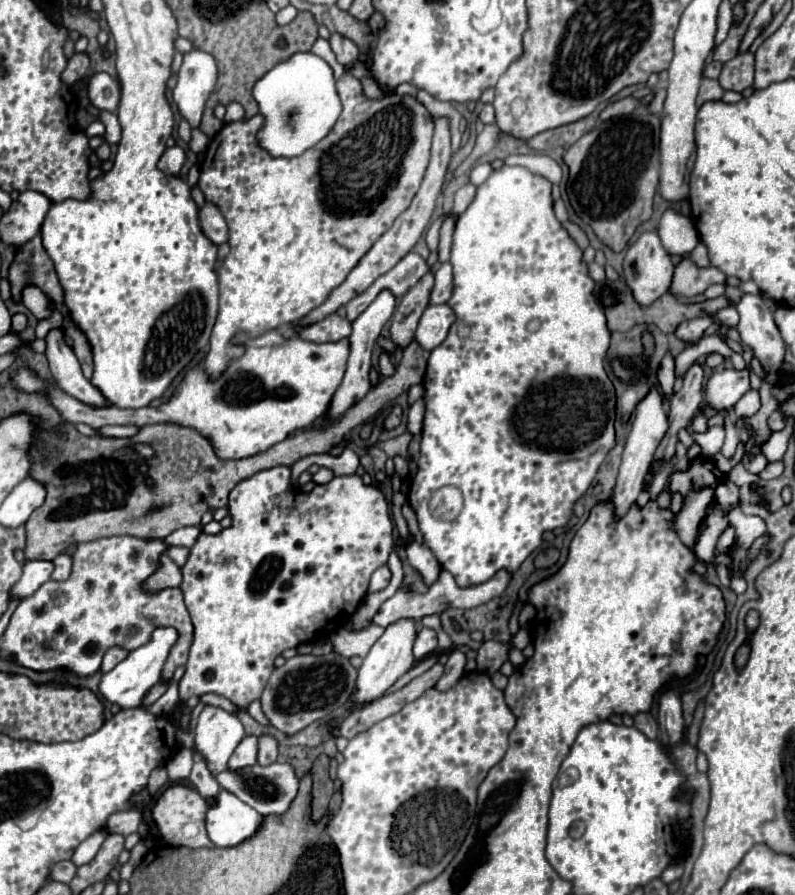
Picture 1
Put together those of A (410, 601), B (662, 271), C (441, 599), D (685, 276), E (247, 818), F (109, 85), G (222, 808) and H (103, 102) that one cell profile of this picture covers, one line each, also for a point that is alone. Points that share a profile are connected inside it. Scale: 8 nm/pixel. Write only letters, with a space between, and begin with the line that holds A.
A C
B
D
E G
F H

